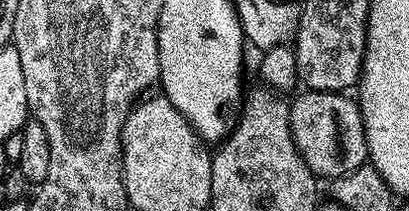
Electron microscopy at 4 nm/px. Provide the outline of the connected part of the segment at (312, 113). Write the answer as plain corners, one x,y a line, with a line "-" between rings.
317,89
300,91
296,98
291,98
288,110
290,111
290,135
310,171
317,178
337,179
353,173
356,168
362,167
369,160
366,131
364,130
364,116
360,113
359,104
348,98
347,92
323,93

